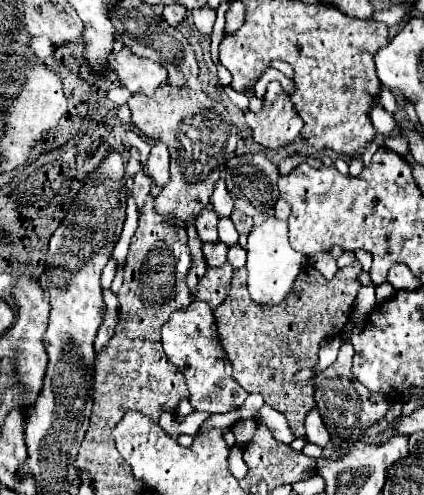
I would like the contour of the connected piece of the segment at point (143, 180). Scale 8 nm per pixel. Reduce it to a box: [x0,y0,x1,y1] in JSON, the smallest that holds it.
[132,170,152,206]

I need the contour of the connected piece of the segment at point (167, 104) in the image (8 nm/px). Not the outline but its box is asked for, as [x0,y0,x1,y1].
[128,86,238,224]

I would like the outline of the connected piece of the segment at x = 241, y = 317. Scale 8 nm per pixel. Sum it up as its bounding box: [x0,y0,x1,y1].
[214,262,360,438]

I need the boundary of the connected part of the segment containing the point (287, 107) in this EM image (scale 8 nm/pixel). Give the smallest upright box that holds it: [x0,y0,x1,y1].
[244,82,304,150]

